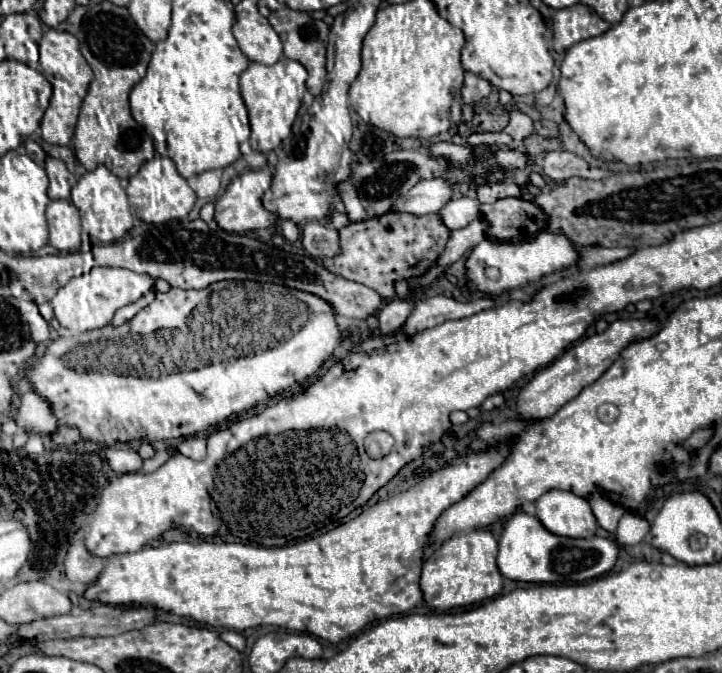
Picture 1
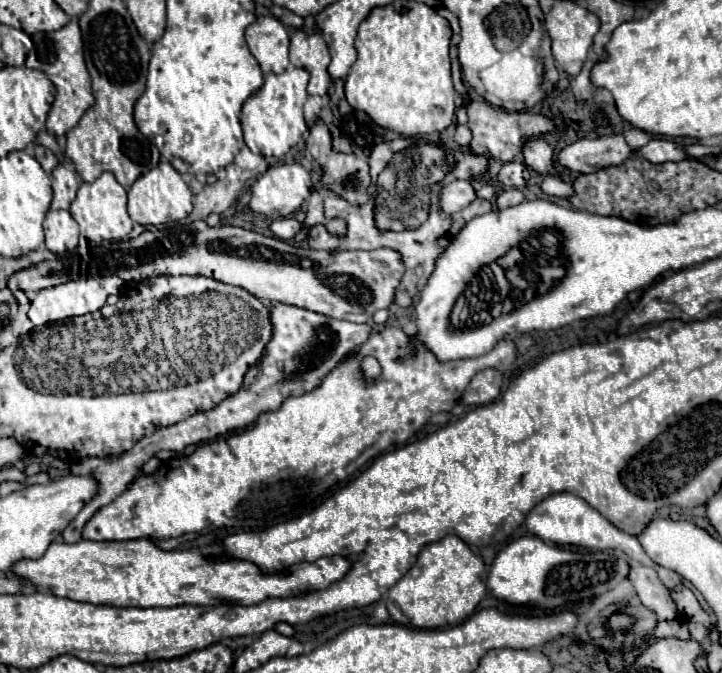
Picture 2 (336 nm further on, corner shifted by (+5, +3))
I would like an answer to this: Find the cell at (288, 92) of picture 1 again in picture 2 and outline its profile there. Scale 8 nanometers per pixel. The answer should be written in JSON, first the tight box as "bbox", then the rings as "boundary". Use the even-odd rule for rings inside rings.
{"bbox":[240,68,310,158],"boundary":[[[288,68],[282,74],[264,76],[264,84],[244,102],[242,116],[240,116],[244,142],[252,152],[258,152],[266,158],[268,156],[280,158],[294,144],[298,144],[298,140],[306,132],[302,106],[308,98],[308,94],[306,94],[308,80],[310,80],[310,74],[304,68]]]}

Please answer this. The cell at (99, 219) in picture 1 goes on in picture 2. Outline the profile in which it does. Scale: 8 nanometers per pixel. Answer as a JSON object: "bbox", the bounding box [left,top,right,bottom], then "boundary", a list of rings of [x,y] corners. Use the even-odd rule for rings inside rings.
{"bbox":[70,172,132,251],"boundary":[[[104,172],[100,174],[94,182],[84,182],[80,188],[78,188],[78,194],[70,206],[70,214],[74,216],[74,220],[80,227],[80,234],[84,238],[88,238],[88,244],[91,251],[91,243],[102,242],[102,240],[124,240],[130,232],[132,232],[132,220],[126,212],[126,190],[116,182],[114,174],[110,172]]]}

